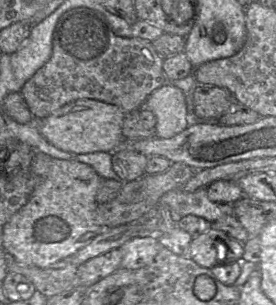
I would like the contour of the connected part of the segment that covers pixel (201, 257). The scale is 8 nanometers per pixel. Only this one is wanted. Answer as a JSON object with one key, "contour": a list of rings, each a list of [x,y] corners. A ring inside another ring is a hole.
{"contour":[[[214,227],[193,238],[190,244],[190,258],[210,269],[217,264],[241,262],[243,254],[243,243]]]}

